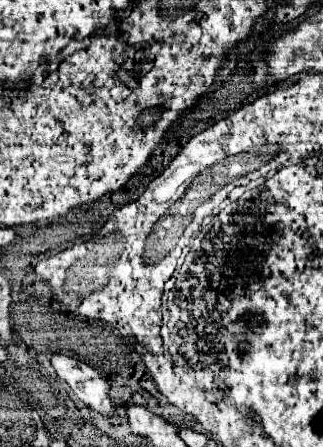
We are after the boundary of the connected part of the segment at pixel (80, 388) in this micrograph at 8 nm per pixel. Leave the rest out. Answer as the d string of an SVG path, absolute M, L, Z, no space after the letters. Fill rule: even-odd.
M53 354L51 358L57 376L71 386L71 390L75 392L75 396L81 398L81 402L101 414L115 412L115 406L107 394L111 386L93 366L65 354Z

